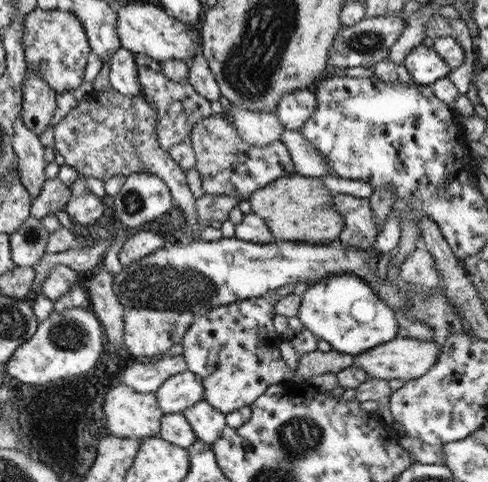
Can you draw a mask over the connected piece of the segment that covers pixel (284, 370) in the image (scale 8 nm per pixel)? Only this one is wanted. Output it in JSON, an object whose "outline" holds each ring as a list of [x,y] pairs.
{"outline":[[[267,297],[247,298],[208,309],[204,314],[197,314],[193,323],[186,329],[180,342],[186,368],[201,378],[203,399],[222,415],[230,414],[241,407],[249,407],[269,386],[295,380],[294,374],[277,349],[281,336],[274,330],[274,315],[273,303],[268,301]]]}

